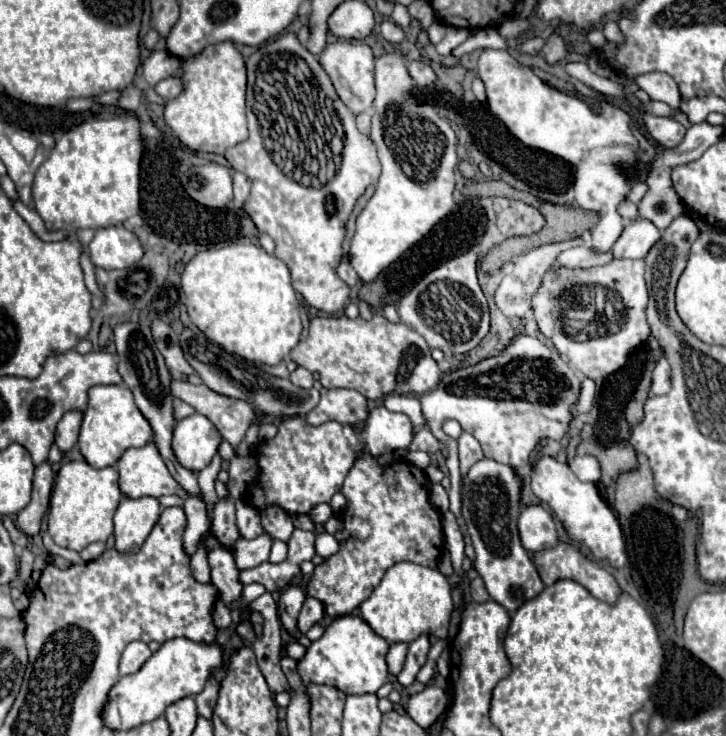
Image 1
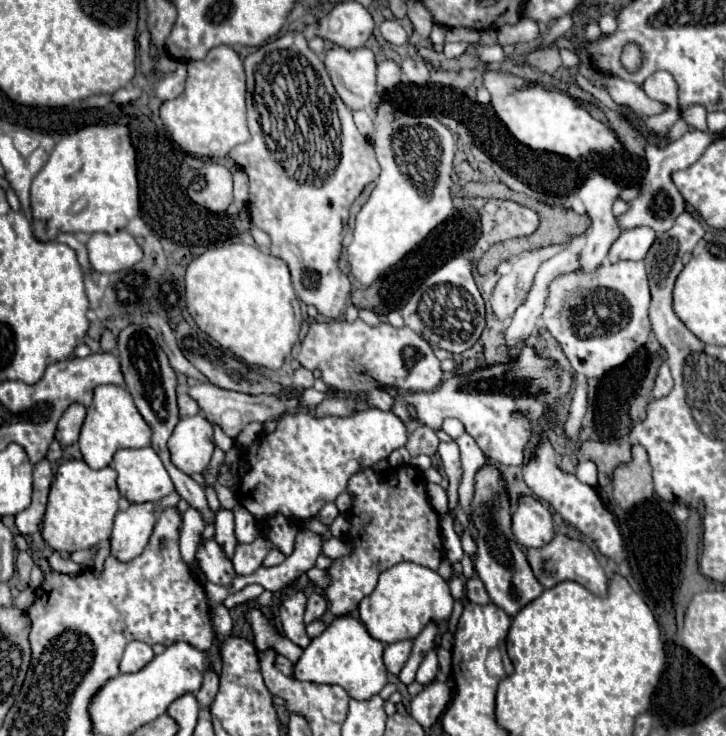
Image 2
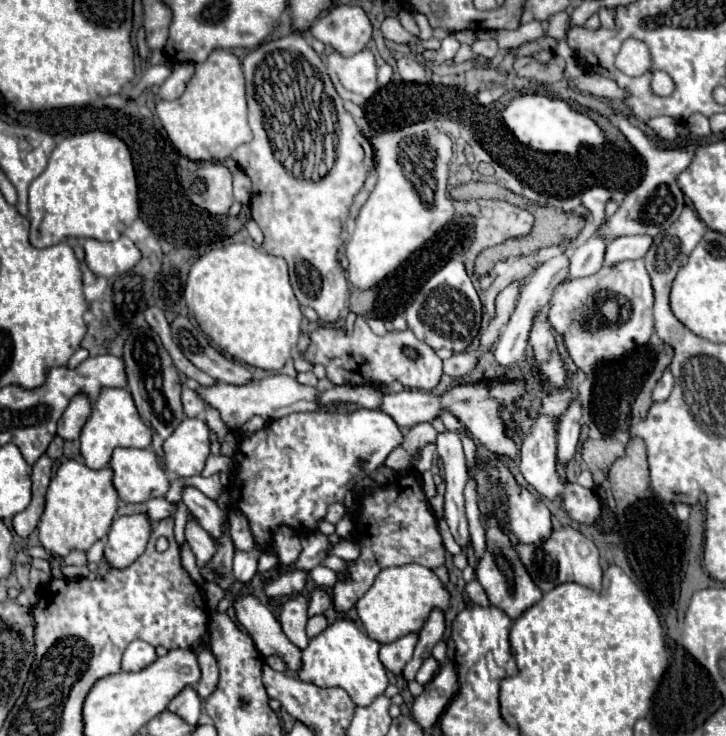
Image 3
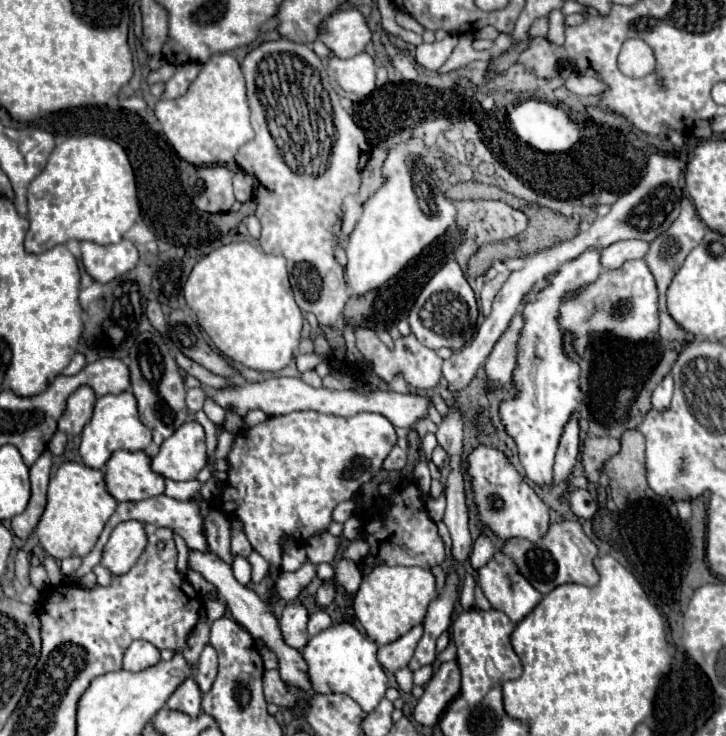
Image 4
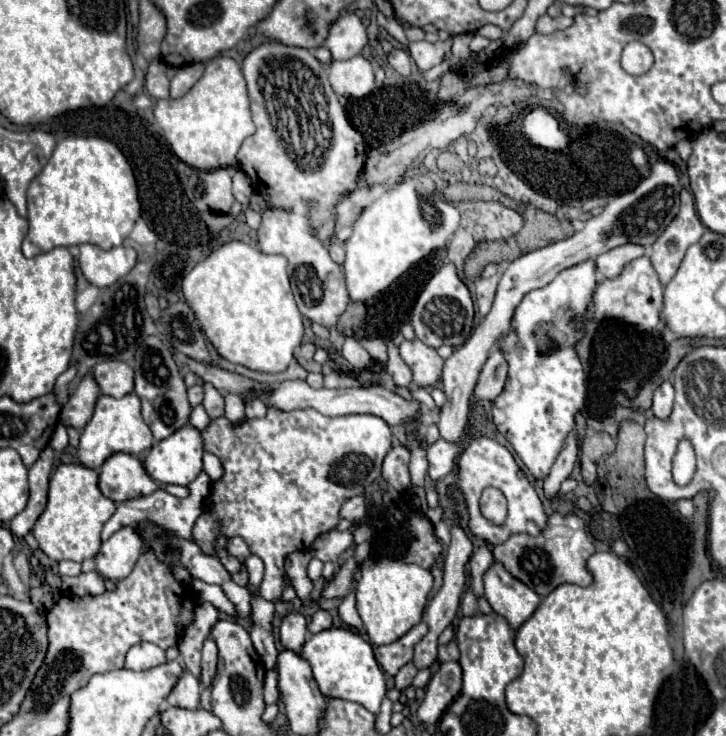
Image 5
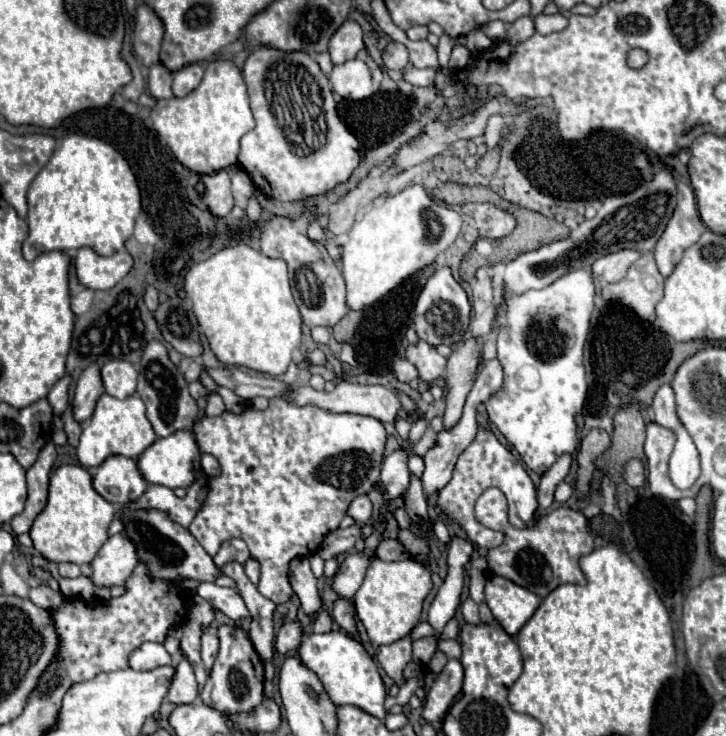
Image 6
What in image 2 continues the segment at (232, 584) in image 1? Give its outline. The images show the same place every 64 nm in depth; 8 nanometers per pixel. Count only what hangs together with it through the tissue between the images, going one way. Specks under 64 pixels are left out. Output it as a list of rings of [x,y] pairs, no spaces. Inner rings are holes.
[[[200,538],[200,544],[196,548],[196,562],[200,572],[208,578],[208,582],[228,586],[236,576],[232,562],[224,560],[224,552],[220,552],[220,546],[214,538]]]

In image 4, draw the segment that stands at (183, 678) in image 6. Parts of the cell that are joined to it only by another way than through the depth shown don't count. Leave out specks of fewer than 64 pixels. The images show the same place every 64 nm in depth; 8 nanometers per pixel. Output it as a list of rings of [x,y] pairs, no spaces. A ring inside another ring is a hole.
[[[186,678],[178,688],[176,692],[168,698],[168,706],[172,710],[180,710],[180,712],[186,712],[190,716],[198,716],[202,710],[200,710],[200,688],[196,684],[194,678]]]

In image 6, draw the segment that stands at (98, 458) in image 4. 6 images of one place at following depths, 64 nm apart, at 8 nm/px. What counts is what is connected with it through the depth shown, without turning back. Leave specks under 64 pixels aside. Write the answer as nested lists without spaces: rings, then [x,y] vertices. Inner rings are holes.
[[[102,394],[98,398],[96,410],[90,418],[90,422],[84,426],[80,434],[80,444],[76,448],[78,460],[84,468],[96,468],[100,466],[108,456],[120,454],[126,458],[138,458],[152,442],[156,440],[156,434],[152,430],[152,424],[146,418],[146,406],[138,398],[138,394],[118,400],[110,394]]]

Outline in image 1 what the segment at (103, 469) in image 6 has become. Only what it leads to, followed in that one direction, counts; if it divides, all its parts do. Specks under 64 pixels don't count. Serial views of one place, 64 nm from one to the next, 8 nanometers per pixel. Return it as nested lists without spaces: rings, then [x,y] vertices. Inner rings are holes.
[[[148,442],[144,448],[128,448],[118,458],[116,470],[120,474],[120,490],[128,498],[160,498],[164,494],[178,494],[184,498],[180,484],[172,480],[160,452],[156,452],[152,442]]]

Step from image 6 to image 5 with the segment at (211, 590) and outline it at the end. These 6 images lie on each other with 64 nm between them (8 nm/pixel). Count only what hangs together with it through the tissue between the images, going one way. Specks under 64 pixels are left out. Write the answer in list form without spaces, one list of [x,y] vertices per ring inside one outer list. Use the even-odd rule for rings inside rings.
[[[192,580],[192,590],[196,592],[196,596],[200,600],[206,600],[210,604],[214,604],[220,612],[228,614],[228,616],[236,616],[236,606],[228,600],[228,596],[224,594],[224,590],[218,584],[206,584],[202,580]]]

